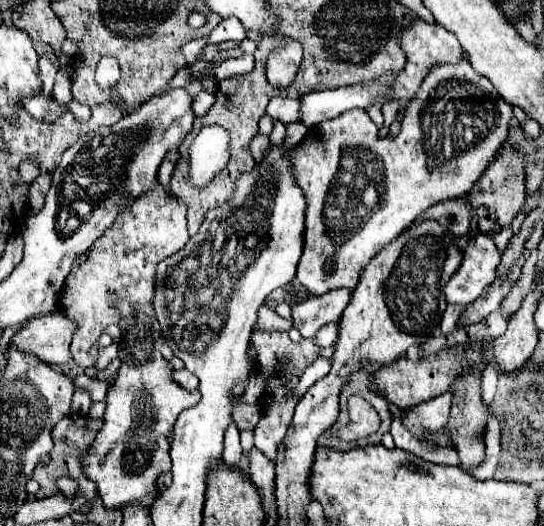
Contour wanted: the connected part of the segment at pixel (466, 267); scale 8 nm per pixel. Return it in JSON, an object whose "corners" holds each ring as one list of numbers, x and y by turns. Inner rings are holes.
{"corners":[[474,235,466,239,462,251,462,263,454,277,444,287,448,303,470,305,478,295,496,279,496,269,500,265,500,251,494,239,488,235]]}

